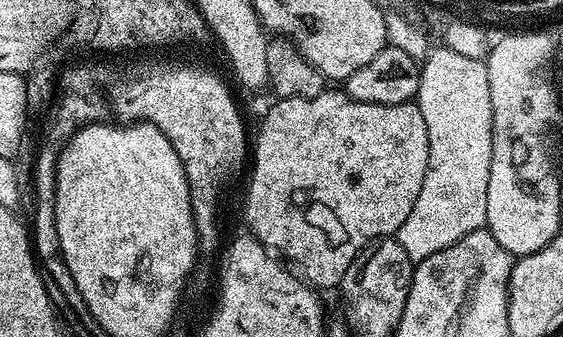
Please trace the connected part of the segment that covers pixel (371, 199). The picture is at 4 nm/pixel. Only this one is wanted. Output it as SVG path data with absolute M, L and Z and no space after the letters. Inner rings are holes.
M326 88L325 92L314 97L283 97L274 100L274 105L266 111L265 118L261 121L261 130L257 133L257 146L254 149L252 146L251 149L253 174L249 177L249 194L245 197L245 221L249 224L248 232L263 242L266 249L296 266L300 276L321 291L331 288L332 285L333 288L340 286L343 271L351 267L351 259L355 259L355 255L368 241L397 234L399 227L403 227L403 219L411 215L411 207L415 205L419 187L423 187L423 175L427 175L429 166L427 123L423 123L423 111L419 111L419 107L412 100L394 105L359 102L349 97L345 91L336 93L333 89L336 88Z

